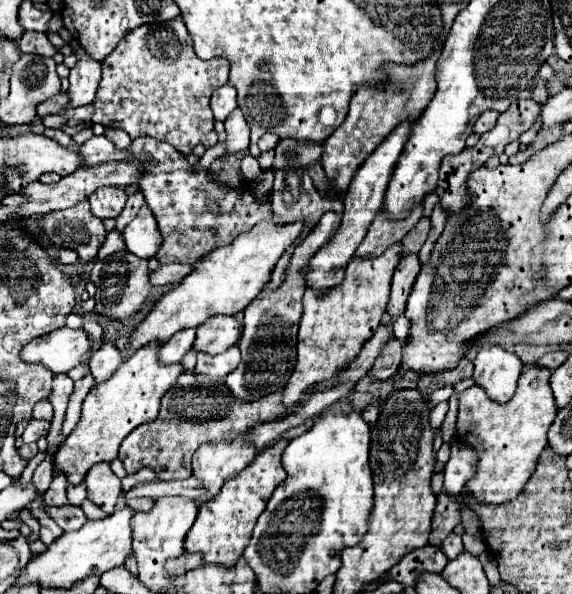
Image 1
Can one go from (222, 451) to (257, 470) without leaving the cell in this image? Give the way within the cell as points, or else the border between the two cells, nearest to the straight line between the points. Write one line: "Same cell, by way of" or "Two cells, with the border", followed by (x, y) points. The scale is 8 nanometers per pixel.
Two cells, with the border (198, 509), (202, 509), (208, 501), (218, 496), (225, 480), (234, 476), (234, 473), (244, 470), (250, 464), (250, 461), (253, 461), (257, 452)

